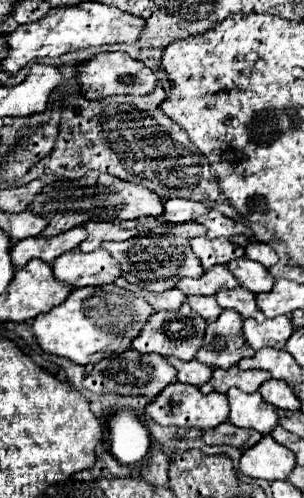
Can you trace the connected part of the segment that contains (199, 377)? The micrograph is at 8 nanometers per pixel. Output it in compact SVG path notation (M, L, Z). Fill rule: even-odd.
M168 358L168 364L172 364L176 368L180 382L188 382L188 384L194 384L194 386L208 382L210 376L212 376L212 368L204 366L196 358L190 360L190 362L182 362L178 358Z

